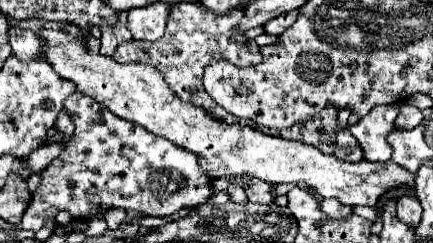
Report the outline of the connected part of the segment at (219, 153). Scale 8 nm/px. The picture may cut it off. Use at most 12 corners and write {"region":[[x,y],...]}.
{"region":[[40,31],[46,61],[114,115],[194,149],[210,179],[308,183],[376,205],[416,175],[228,125],[152,65]]}

